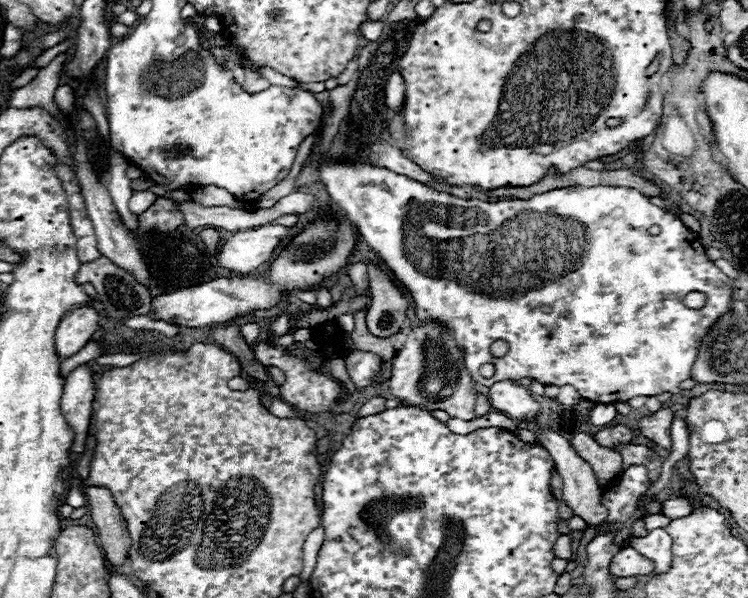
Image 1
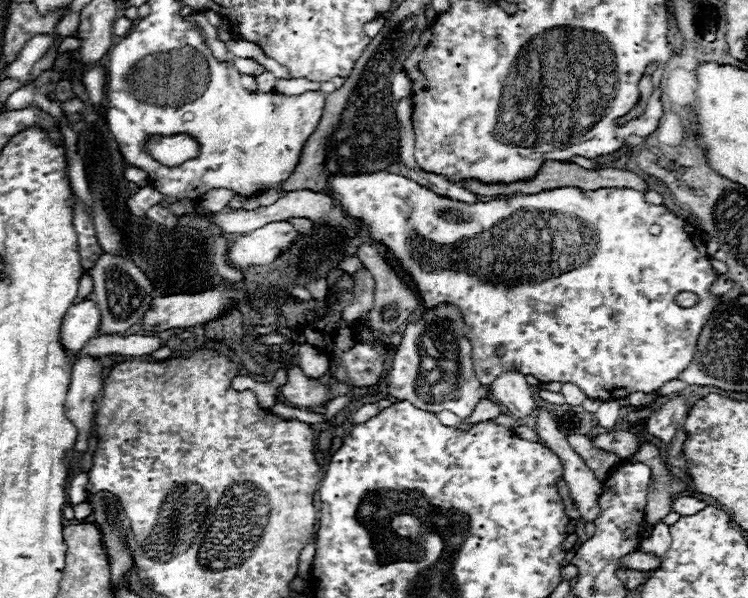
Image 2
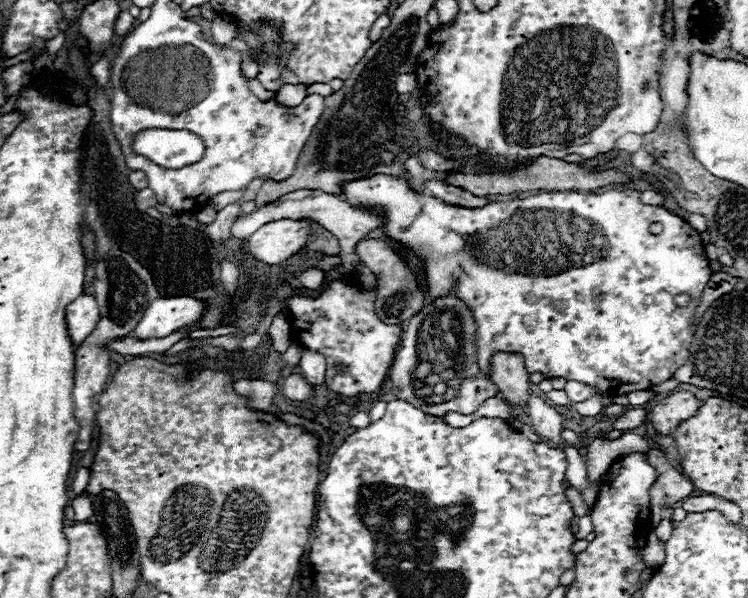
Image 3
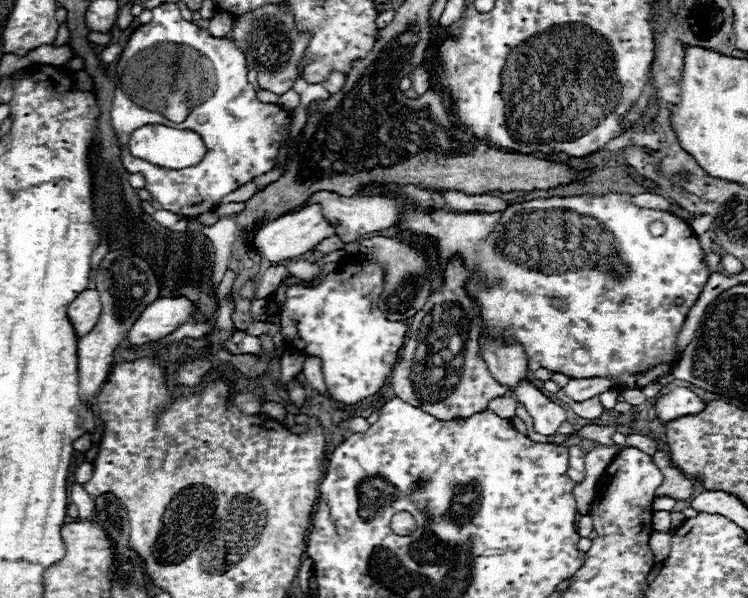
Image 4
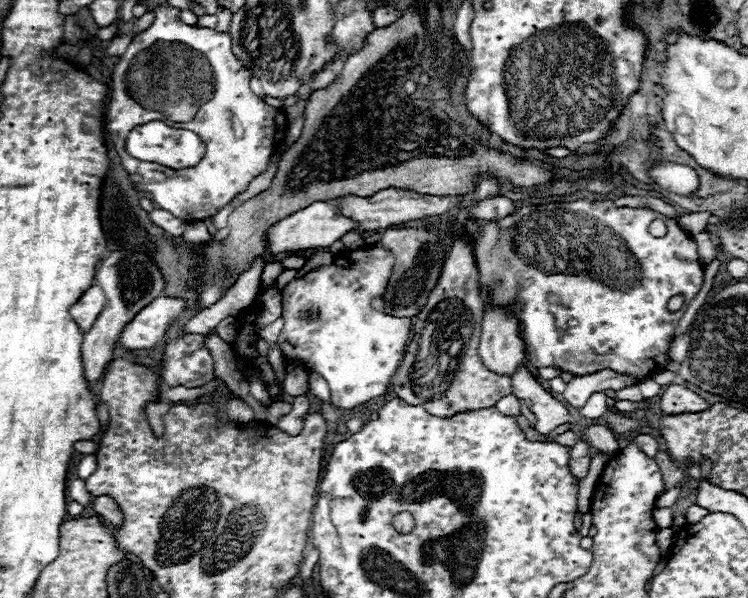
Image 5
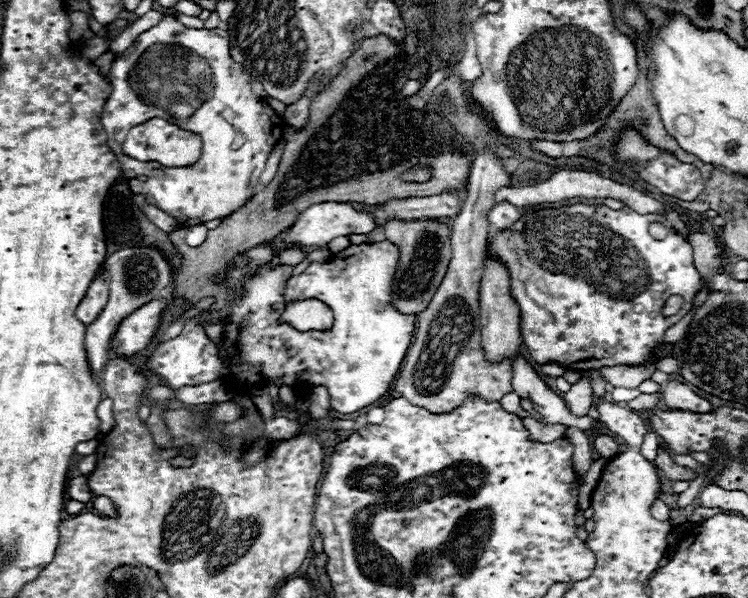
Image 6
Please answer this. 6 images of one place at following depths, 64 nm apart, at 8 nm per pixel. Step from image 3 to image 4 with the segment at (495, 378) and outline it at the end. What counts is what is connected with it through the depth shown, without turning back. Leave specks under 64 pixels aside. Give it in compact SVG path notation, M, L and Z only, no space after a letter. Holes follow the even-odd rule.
M484 334L480 356L486 362L492 376L500 380L500 384L508 384L512 390L522 378L528 376L526 354L520 344L506 344L502 338L490 340Z

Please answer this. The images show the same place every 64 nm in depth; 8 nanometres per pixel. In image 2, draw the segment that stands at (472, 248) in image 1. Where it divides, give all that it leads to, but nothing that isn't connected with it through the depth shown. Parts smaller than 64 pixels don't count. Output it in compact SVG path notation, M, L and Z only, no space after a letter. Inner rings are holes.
M374 172L374 174L360 174L360 176L334 176L330 178L332 192L338 196L338 200L344 204L344 208L364 220L370 236L374 242L380 242L388 248L388 252L396 258L396 262L404 268L404 272L410 274L412 282L418 288L418 296L426 308L432 308L440 302L456 304L464 312L466 324L472 328L468 338L472 340L472 364L474 372L478 374L478 380L482 384L492 384L496 376L504 370L508 370L512 364L518 366L520 372L536 376L540 382L574 382L588 398L594 400L618 400L626 398L632 392L656 392L664 382L678 378L678 374L688 368L692 362L696 340L714 310L714 306L720 302L718 298L708 294L710 284L718 278L718 274L712 270L706 244L702 242L700 232L690 226L686 220L678 218L676 214L668 212L664 206L654 206L644 200L644 194L632 188L598 188L598 190L580 190L580 188L554 188L554 190L542 190L538 194L518 196L510 200L492 200L492 202L480 202L480 204L460 204L458 200L448 200L444 196L436 196L434 192L422 188L414 180L408 180L400 174L392 172ZM652 224L660 224L662 232L658 236L652 236L648 228ZM678 292L694 292L698 296L696 306L692 308L680 308L674 298ZM504 346L506 360L498 358L496 348Z

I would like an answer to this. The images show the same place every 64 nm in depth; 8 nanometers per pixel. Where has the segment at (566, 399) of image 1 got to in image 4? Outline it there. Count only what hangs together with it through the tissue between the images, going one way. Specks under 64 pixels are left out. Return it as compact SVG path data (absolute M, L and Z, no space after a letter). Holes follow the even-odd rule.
M606 376L606 378L572 378L566 386L564 386L564 394L568 398L572 398L574 402L584 402L592 396L598 396L606 390L612 390L614 378Z

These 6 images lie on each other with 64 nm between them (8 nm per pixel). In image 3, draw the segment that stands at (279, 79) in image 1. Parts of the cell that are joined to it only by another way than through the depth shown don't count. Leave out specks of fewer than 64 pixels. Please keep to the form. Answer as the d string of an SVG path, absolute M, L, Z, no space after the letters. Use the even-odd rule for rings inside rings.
M286 84L276 96L278 96L278 100L280 100L284 106L298 106L298 104L304 100L304 96L306 96L304 84L300 84L300 86Z

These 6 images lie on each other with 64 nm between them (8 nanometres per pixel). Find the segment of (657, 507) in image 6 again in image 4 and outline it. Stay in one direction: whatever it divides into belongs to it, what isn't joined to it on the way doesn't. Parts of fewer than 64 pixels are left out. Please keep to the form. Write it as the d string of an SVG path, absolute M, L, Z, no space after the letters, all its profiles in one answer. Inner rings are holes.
M654 510L652 522L654 522L654 530L658 530L658 532L668 532L672 528L670 526L670 512L666 512L666 510Z

